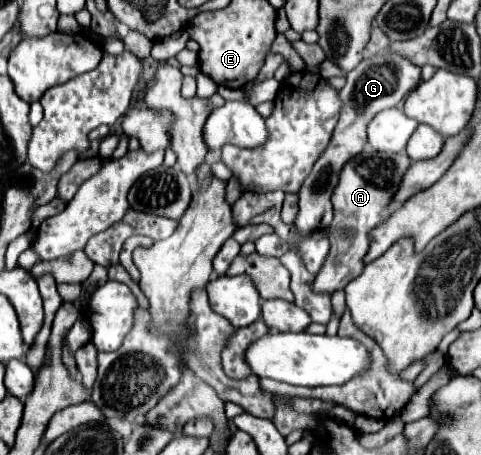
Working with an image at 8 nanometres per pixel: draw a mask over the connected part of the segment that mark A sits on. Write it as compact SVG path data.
M364 149L358 157L354 157L340 173L338 187L332 195L334 205L334 221L330 225L330 253L316 275L314 291L334 293L336 289L346 287L348 281L356 279L364 269L364 255L370 247L370 231L378 227L384 219L382 213L392 203L392 195L400 187L400 179L404 171L408 171L410 159L406 153L380 153L372 149Z

